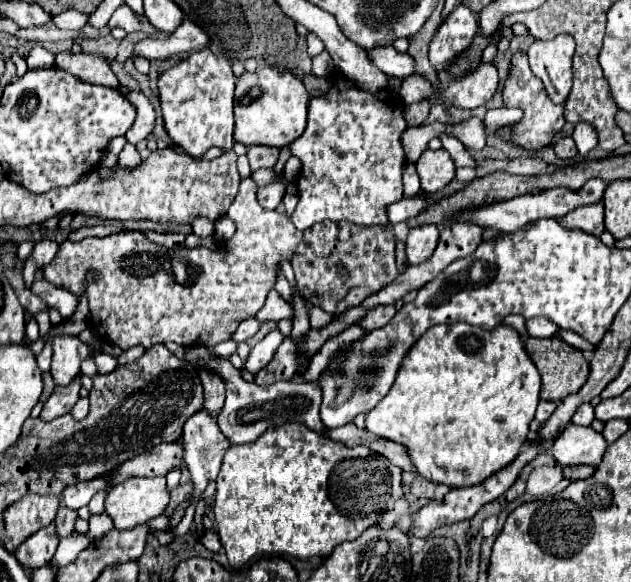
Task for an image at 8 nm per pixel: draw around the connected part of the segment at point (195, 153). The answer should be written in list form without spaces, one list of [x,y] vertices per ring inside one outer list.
[[[207,48],[193,52],[177,66],[165,70],[157,80],[157,88],[167,136],[175,146],[181,146],[187,156],[199,160],[213,146],[223,152],[233,148],[235,76],[225,56],[219,56]]]

